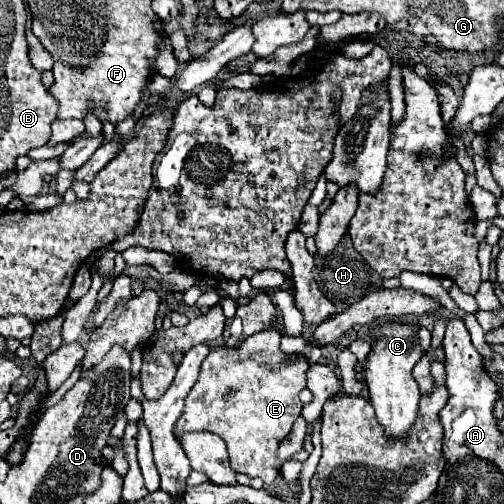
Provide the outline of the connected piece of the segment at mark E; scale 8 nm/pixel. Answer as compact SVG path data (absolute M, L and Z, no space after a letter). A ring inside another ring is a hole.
M274 321L270 327L250 335L240 347L228 347L228 345L214 347L208 353L208 357L202 361L200 377L192 387L192 391L188 393L184 411L176 421L178 435L186 431L216 433L226 443L230 455L230 467L248 477L260 477L266 487L280 473L280 459L276 451L278 445L284 441L284 437L290 433L294 421L300 417L302 401L298 399L298 395L306 387L306 371L310 367L310 363L306 363L306 357L302 355L282 353L280 337L282 337L282 329L278 327L278 321Z

